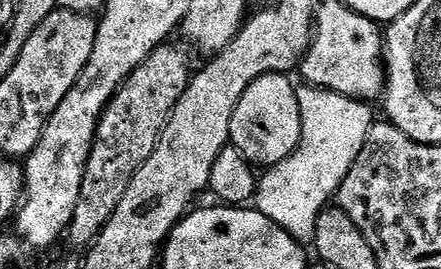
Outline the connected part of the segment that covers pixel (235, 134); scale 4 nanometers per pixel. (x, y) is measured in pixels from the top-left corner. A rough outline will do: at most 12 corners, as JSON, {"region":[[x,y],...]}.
{"region":[[270,72],[241,94],[230,143],[253,166],[301,138],[292,77]]}

